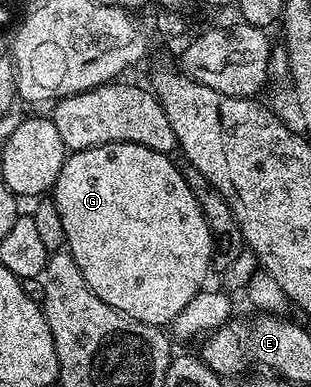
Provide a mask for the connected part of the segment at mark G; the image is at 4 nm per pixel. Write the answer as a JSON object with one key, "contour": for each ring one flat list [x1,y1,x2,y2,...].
{"contour":[[100,144,94,148,84,148,78,152,70,151,63,162,63,170,59,170,59,178,53,183,51,199,59,210,59,218,63,218,63,230,67,251,73,255,73,261,79,266,83,278,87,278,87,286,95,290,107,306,127,314,144,324,156,324,158,326,172,325,174,318,195,298,195,294,206,287,205,279,211,273,211,257,213,254,213,236,209,233,207,222,203,218,203,210,191,194,191,186,183,178,180,167,169,161,170,157,163,152,156,152,147,146,138,144]]}

